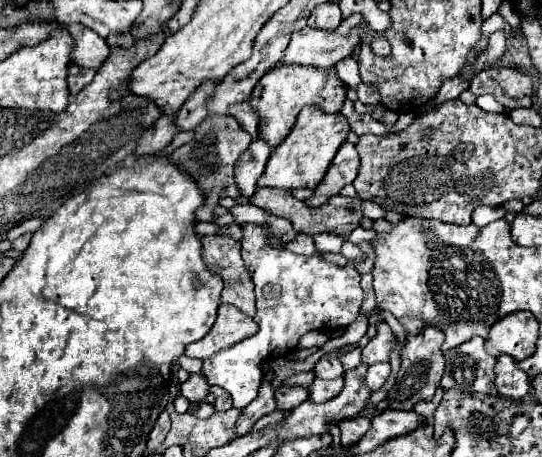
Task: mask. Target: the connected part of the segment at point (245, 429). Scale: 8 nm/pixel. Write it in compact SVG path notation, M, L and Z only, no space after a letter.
M263 380L261 384L261 390L259 390L259 396L247 406L243 408L239 420L237 420L237 426L235 426L235 438L239 438L241 434L249 434L249 430L253 428L253 424L275 410L275 398L273 398L273 388L271 388L271 382L269 380Z

